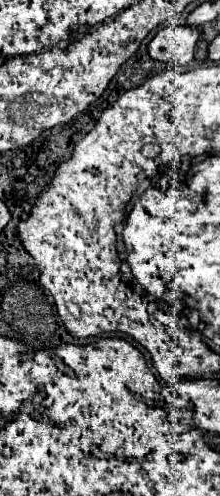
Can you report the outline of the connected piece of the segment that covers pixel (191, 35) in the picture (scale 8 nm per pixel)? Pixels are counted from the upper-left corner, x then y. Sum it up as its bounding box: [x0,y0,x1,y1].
[149,27,199,65]

